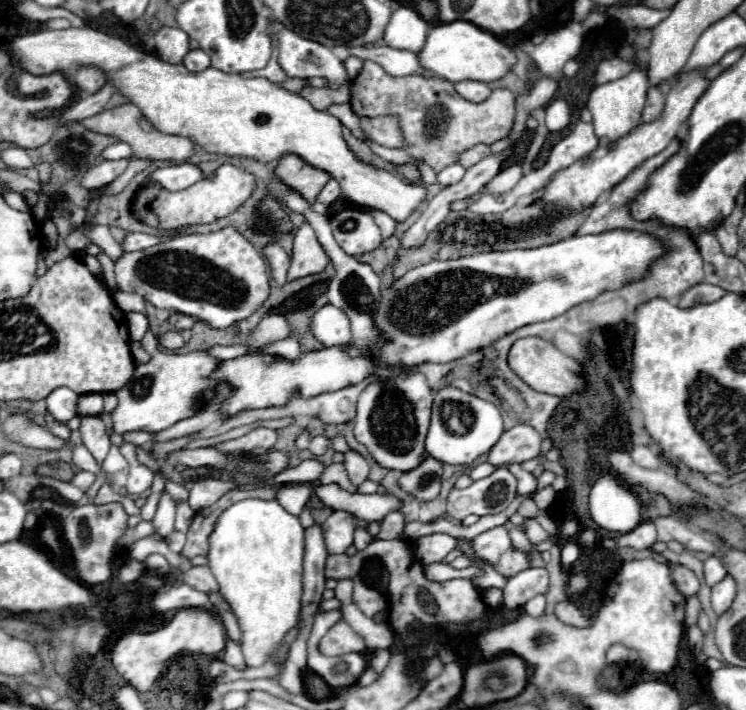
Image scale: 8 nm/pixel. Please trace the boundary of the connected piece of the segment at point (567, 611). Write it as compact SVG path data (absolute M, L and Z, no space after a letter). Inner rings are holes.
M558 601L554 605L554 613L558 615L560 621L564 621L568 625L576 625L576 627L586 627L588 625L588 619L582 615L582 611L572 601Z

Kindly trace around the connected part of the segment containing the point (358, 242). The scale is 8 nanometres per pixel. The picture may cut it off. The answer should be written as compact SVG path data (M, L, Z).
M344 209L344 211L340 211L332 219L332 233L334 233L334 239L338 241L338 245L342 247L342 251L352 255L352 257L368 253L368 251L372 251L372 245L380 245L382 243L380 229L374 223L374 219L372 219L368 209Z

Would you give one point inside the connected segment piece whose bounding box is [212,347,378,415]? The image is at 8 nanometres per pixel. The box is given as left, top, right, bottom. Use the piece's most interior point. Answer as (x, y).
(259, 381)

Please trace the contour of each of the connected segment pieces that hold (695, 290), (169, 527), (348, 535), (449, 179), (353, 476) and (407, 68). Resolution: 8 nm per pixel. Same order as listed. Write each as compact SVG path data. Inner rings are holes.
M698 283L694 287L690 287L682 299L680 299L680 307L692 307L696 303L712 303L718 301L726 291L718 285L710 285L710 283Z
M164 489L162 495L160 495L160 501L158 501L158 509L156 509L156 515L152 519L154 527L156 527L156 533L160 533L162 537L170 535L174 531L174 501L172 497L168 495L168 491Z
M332 511L332 515L324 521L324 537L330 553L344 553L352 543L354 517L346 511Z
M458 163L448 165L446 169L442 169L438 173L438 183L440 185L454 185L454 183L458 183L464 177L464 173L466 173L466 169L462 165L458 165Z
M350 451L350 453L346 453L344 467L346 467L348 475L350 475L350 481L352 481L356 487L358 487L358 485L362 485L362 483L368 479L370 467L368 467L366 457L362 457L362 455L358 455L358 453Z
M366 45L366 47L350 47L350 55L362 59L362 61L376 61L386 69L386 73L394 77L402 75L422 75L424 69L418 61L418 55L412 51L400 51L388 45Z

